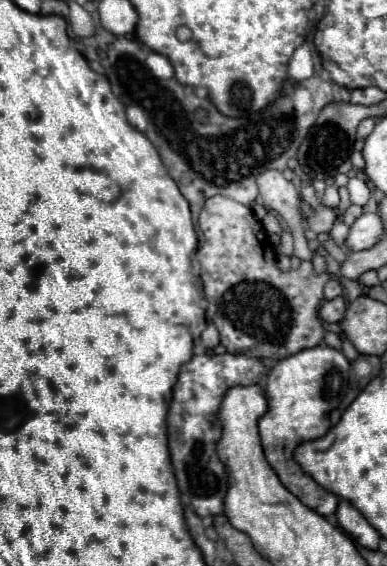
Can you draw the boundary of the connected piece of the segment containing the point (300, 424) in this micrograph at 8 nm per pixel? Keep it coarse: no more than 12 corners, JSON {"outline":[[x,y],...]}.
{"outline":[[319,344],[271,368],[259,420],[281,484],[323,516],[339,498],[291,458],[331,428],[351,364]]}

